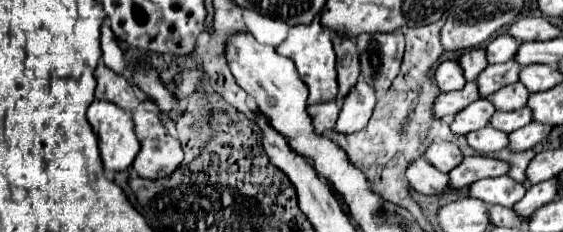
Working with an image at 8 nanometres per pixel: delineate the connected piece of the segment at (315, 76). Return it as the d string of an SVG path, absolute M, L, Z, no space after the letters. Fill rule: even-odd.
M316 16L310 24L298 24L292 26L288 32L288 38L276 48L278 54L290 58L300 74L300 78L306 82L310 96L308 102L330 102L338 94L338 80L336 80L336 52L332 48L332 30L320 24L320 16Z

